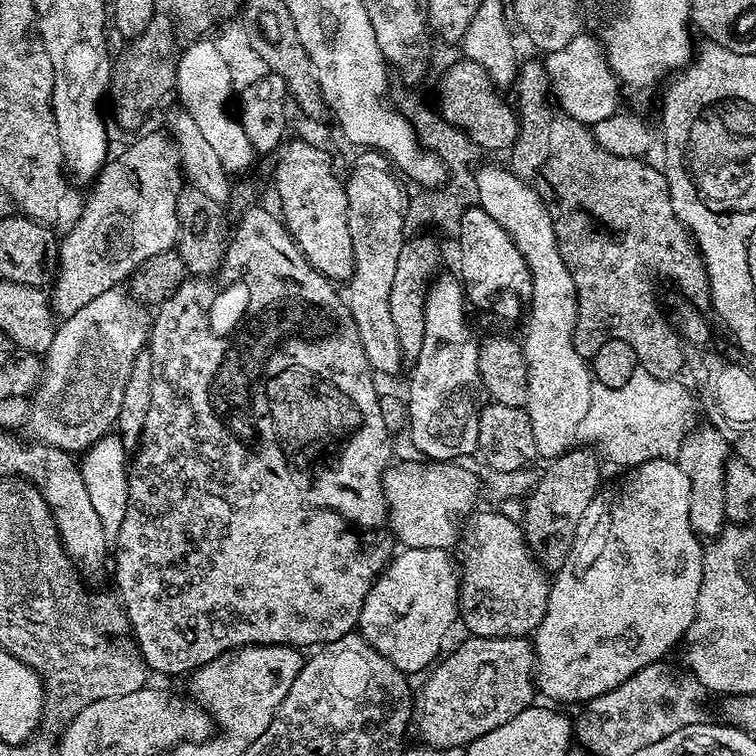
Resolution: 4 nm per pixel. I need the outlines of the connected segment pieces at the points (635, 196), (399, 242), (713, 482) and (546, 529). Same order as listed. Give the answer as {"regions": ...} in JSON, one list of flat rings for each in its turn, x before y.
{"regions":[[[543,59,528,60,519,65,518,73,515,78,516,100,514,99,515,107,518,109,518,119,520,122,520,133,516,136,516,142,510,149,512,161,510,167,516,175,521,176,523,180,537,192,544,200,544,205,548,207,550,218,554,222,554,234,559,246,559,253,562,254,562,262,566,262,566,270,570,270,570,266,588,266,588,276,590,276,590,290,592,290,592,308,596,308,596,338,598,340,618,340,630,342,630,346,634,346,636,351,637,361,649,371,650,374,662,380,672,380,681,375,680,367,685,367,686,364,686,347,685,341,682,339,681,333,672,329,672,324,659,312,660,304,656,301,656,288,652,285,652,275,657,272,660,276,665,276,668,280,676,280,676,284,688,296,704,296,709,295,708,287,708,271,704,265,704,259,700,256,700,250,696,247,693,239,688,234,688,228,678,218,678,214,674,212,674,206,670,202,670,190,668,183,664,177,663,171,659,167,656,168,652,164,647,164,647,159,641,158,622,158,618,154,610,154,610,150,604,150,594,138,591,127,582,122,578,122,578,118,572,118,566,110,562,110,562,106,556,101,556,97,552,95,552,83,548,77,548,71,544,65]],[[372,164,356,165,345,179,347,190,347,217,351,245,354,246,355,266,347,283,346,303,358,326,363,349,372,368,394,373,403,365,403,352,398,343,398,330,390,311,390,292,393,289,395,269,408,232,406,222,407,197,390,174,384,174]],[[696,426,681,444,675,461,690,478,690,526,701,538,715,538,726,527,726,486,724,468,730,459,730,447,718,429]],[[592,450,576,451,563,452,561,456,557,456,547,465,548,469,541,474,540,481,537,482,536,489,532,492,532,497,523,505,522,527,524,536,528,539,528,546,532,549,532,555,540,561,541,565,552,570,566,562,576,541,578,522,582,522,586,514,586,506,590,506,590,502,602,487,601,461,597,453]]]}

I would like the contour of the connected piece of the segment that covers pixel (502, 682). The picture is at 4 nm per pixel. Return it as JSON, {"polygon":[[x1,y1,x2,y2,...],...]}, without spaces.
{"polygon":[[469,635,468,640,464,640,432,673,428,676,428,681,424,684,424,689,418,692,418,724,420,720,420,732,424,735,423,743,430,748,464,748,482,738,482,734,490,734,490,730,495,730,497,726,502,726,502,722,510,722,514,714,522,714,522,710,533,707,532,695,537,695,538,689,534,683,534,673,536,670,536,654,533,645,525,637,515,636,514,638,486,638,485,636]]}

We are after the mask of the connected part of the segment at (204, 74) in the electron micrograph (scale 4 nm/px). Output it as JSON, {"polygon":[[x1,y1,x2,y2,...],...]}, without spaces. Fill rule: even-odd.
{"polygon":[[215,39,196,40,188,49,185,47,179,53,174,88,176,92,180,91,180,96,184,99,183,107,198,122,199,129,222,160,225,170,229,174,246,173,244,171,255,162,258,152,253,148,250,138,246,138,246,130,242,130,237,113,234,111,230,67,216,49]]}

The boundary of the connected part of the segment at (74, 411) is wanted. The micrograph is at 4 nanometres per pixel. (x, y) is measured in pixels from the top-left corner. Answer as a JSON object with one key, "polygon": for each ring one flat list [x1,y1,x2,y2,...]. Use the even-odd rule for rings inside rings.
{"polygon":[[120,286,98,294,98,298,94,298,94,302,86,302,86,306,78,310,78,314,63,317,59,321,48,351,43,353,40,382,30,396,32,409,26,428,27,431,32,431,31,439,73,454,80,454,103,436,109,435,118,418,118,410,122,410,126,378,130,378,130,370,138,354,145,351,149,339,149,309]]}

